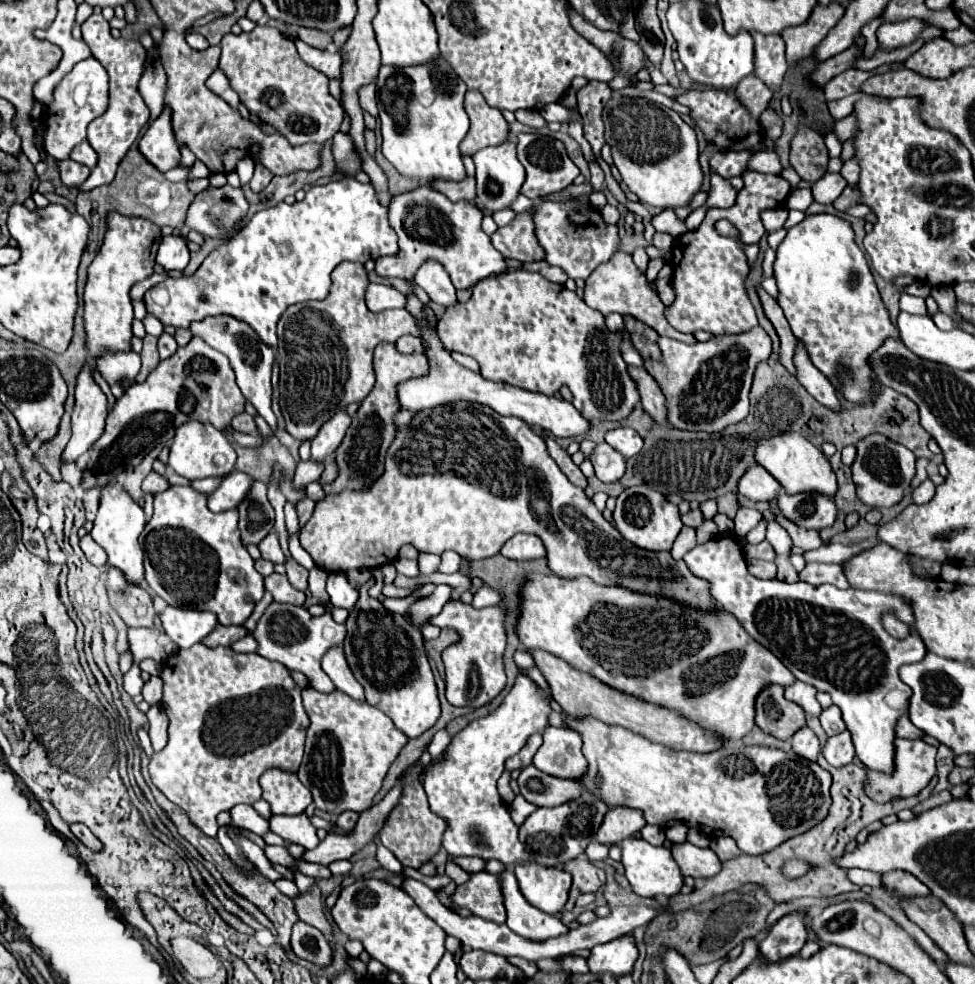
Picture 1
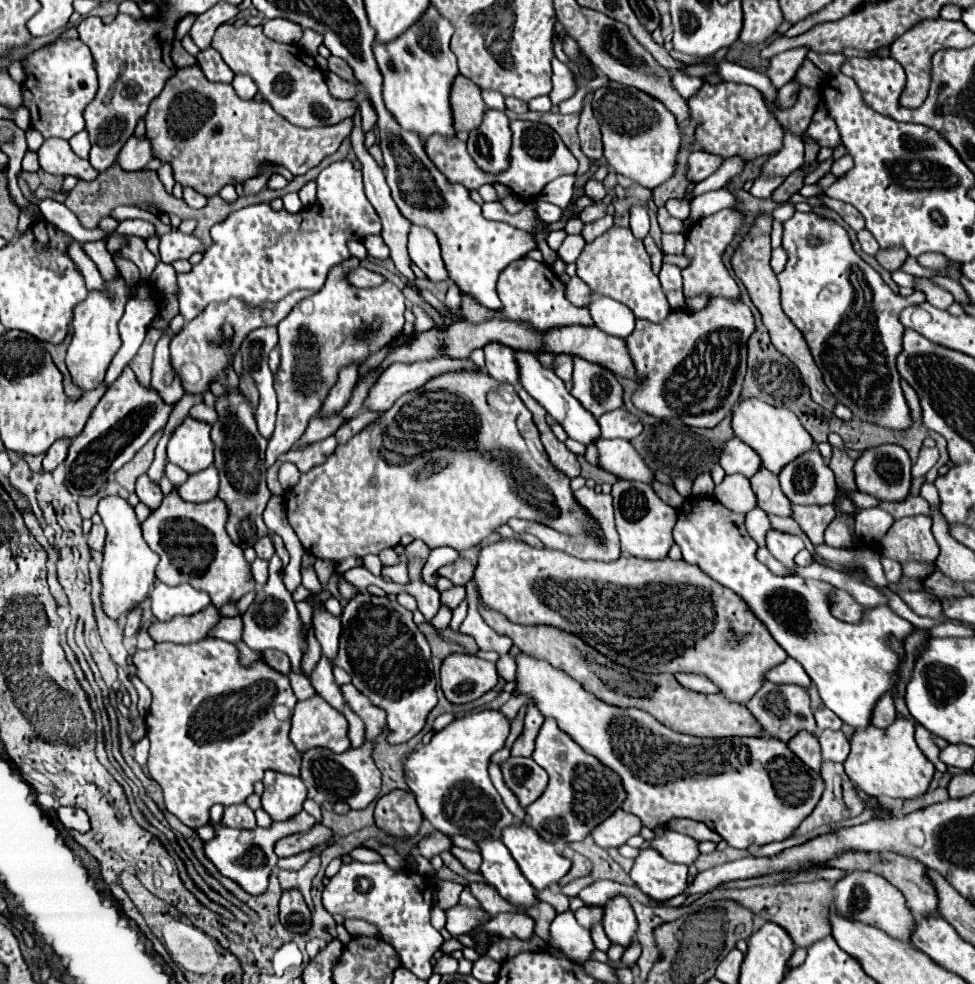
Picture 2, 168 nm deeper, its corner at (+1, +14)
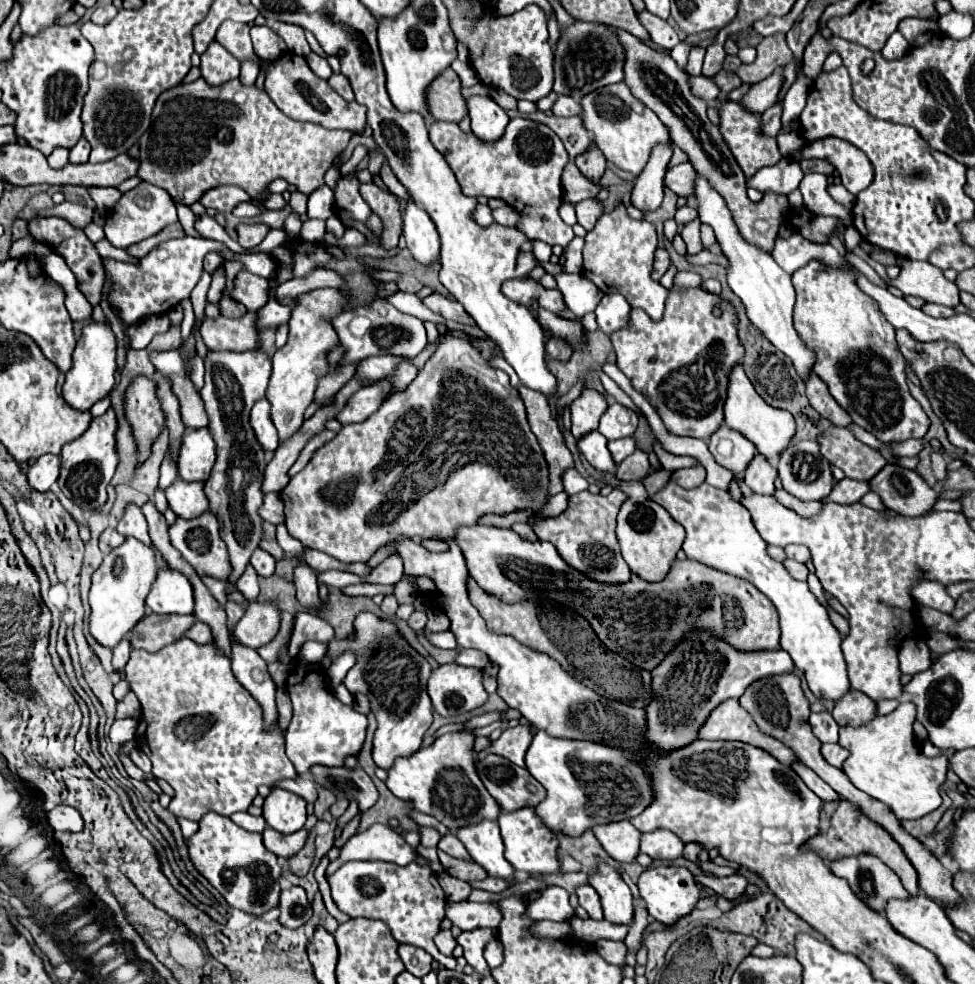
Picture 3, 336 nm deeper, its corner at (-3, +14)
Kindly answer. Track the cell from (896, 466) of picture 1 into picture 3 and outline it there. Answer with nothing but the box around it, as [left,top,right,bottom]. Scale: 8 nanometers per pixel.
[868,463,938,517]

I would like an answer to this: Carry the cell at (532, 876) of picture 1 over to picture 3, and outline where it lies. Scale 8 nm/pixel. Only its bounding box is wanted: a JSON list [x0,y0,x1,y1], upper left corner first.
[498,807,560,875]

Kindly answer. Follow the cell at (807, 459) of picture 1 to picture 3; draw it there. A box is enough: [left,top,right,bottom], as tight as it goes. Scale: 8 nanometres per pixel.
[724,365,796,467]

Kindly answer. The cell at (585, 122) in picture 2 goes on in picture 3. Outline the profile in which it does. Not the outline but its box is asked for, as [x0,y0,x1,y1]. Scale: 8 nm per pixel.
[576,143,606,183]

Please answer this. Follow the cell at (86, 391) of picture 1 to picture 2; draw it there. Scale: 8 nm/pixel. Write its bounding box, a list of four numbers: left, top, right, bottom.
[42,441,70,471]

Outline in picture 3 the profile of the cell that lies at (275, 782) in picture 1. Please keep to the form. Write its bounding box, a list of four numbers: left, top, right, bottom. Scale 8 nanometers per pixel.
[262,787,306,833]

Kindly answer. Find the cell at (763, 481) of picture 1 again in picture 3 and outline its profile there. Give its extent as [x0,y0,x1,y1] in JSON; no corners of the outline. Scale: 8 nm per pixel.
[710,425,756,475]

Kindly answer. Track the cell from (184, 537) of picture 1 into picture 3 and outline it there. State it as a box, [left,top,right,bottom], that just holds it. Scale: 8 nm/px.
[170,513,232,581]

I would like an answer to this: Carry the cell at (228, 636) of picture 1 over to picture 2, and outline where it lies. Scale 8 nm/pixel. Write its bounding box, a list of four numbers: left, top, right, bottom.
[146,605,220,643]

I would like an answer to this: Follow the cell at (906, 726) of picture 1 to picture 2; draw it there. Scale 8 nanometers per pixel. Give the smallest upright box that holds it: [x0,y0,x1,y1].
[870,693,896,727]

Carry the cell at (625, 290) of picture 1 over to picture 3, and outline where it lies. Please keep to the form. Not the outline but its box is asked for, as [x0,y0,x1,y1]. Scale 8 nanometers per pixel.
[582,203,702,321]

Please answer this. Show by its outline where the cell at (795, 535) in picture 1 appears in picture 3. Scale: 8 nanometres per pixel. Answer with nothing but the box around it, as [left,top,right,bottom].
[744,455,778,495]

